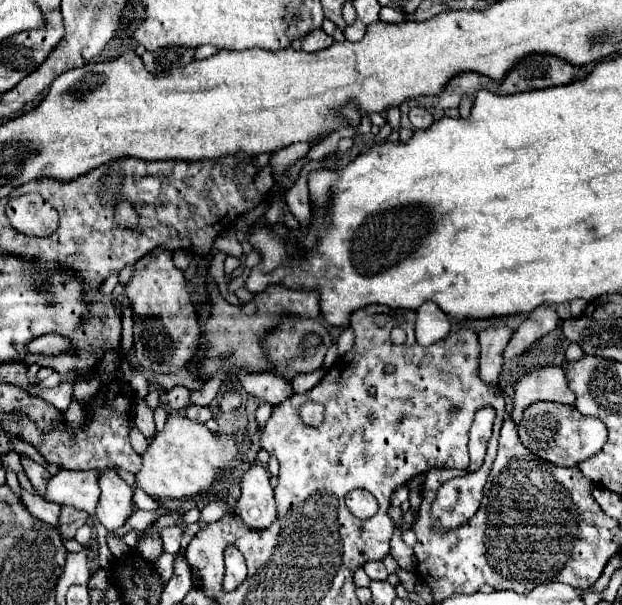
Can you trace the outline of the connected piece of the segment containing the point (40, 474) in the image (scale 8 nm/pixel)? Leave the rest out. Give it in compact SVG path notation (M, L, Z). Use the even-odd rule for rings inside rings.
M22 455L20 459L22 459L24 471L26 471L26 475L28 475L28 479L30 479L32 487L34 487L34 489L36 489L36 493L42 497L42 487L46 487L46 479L50 479L52 475L50 475L50 473L48 473L48 471L46 471L42 465L34 463L30 457Z

